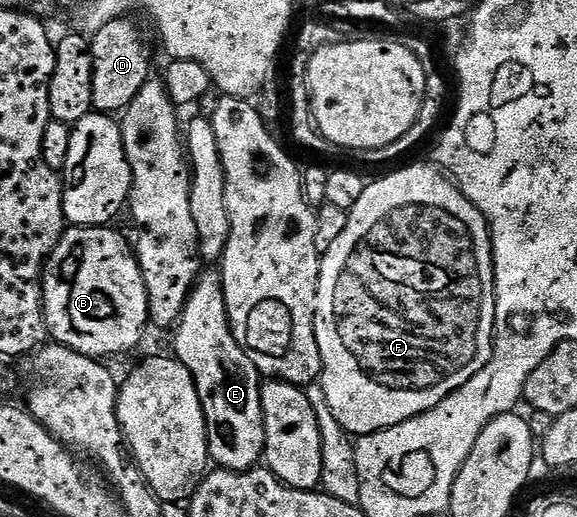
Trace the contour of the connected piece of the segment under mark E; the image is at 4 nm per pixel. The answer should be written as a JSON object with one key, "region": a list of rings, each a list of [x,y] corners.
{"region":[[[210,269],[199,275],[172,334],[173,354],[187,367],[198,387],[206,418],[209,458],[219,468],[228,471],[249,471],[251,467],[259,466],[266,450],[262,415],[263,380],[232,333],[222,276],[217,270]]]}

